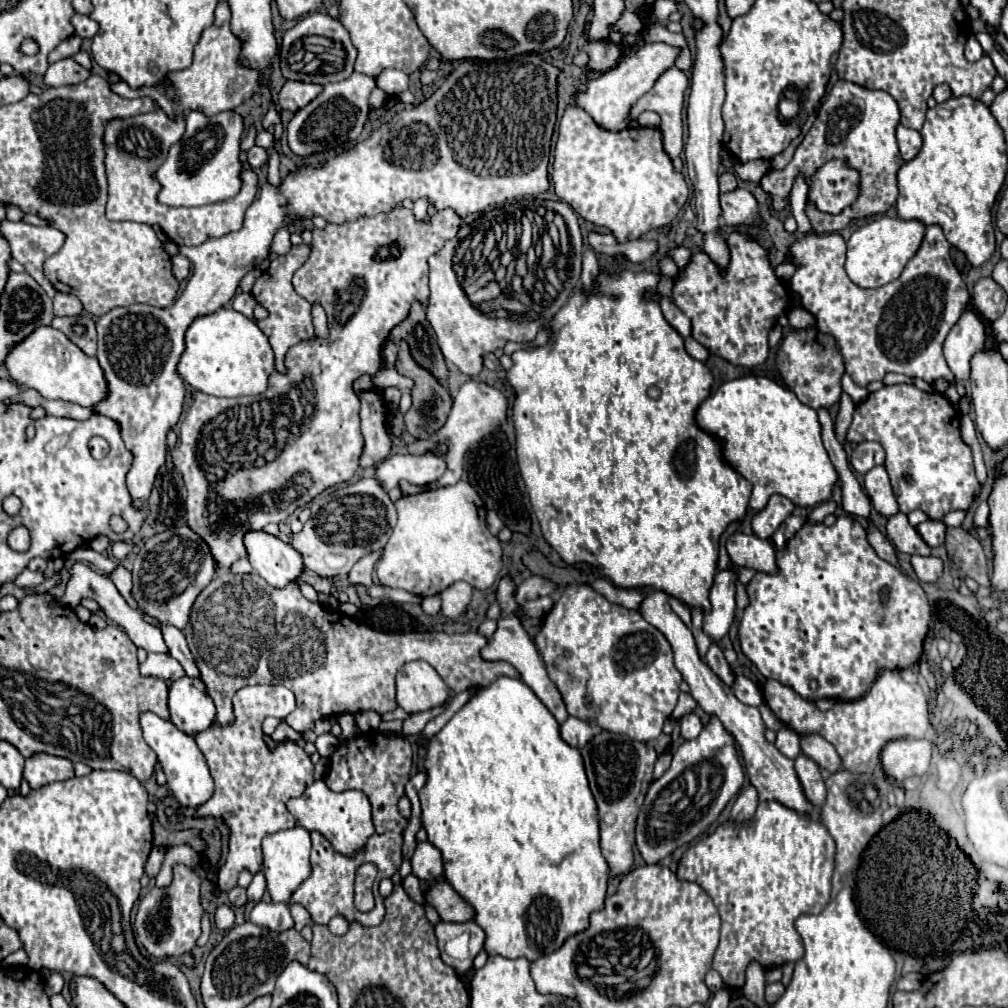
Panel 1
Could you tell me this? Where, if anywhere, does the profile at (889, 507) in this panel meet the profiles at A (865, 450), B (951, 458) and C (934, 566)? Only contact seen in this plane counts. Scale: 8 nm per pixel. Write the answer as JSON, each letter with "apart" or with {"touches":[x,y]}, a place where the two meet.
{"A":{"touches":[873,467]},"B":{"touches":[891,487]},"C":"apart"}

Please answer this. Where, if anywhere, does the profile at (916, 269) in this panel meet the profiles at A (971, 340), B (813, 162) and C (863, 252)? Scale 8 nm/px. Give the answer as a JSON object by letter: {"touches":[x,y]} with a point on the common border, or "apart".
{"A":{"touches":[947,336]},"B":{"touches":[826,234]},"C":{"touches":[886,283]}}

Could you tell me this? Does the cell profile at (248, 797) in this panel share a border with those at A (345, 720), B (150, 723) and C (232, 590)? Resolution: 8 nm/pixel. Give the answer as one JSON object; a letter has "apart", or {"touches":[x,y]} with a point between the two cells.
{"A":"apart","B":{"touches":[209,773]},"C":{"touches":[272,684]}}

